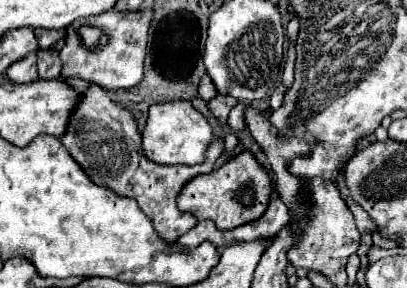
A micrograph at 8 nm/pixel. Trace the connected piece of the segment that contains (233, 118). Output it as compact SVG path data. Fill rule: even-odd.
M237 102L237 106L229 112L229 126L233 128L233 130L243 130L245 128L245 122L243 122L243 110L247 108L249 104L247 102Z

